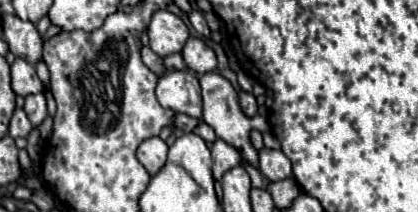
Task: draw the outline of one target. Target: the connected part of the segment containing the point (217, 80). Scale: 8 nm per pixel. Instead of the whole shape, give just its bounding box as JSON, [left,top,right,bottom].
[199,71,270,167]

